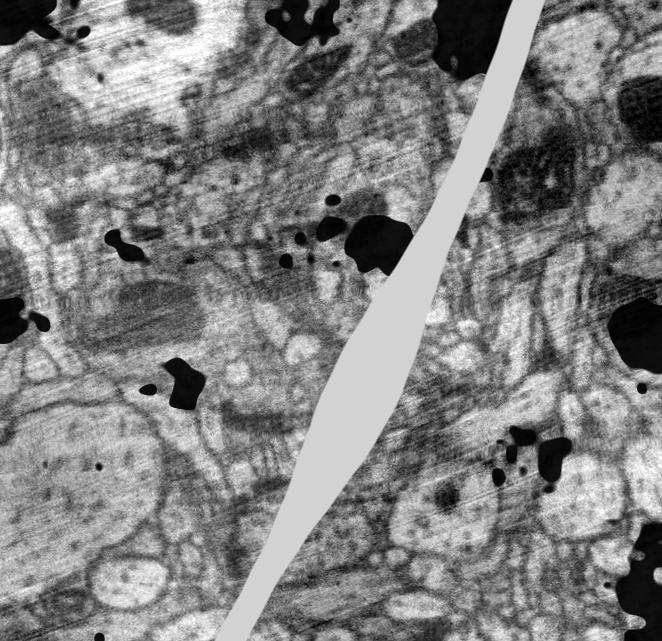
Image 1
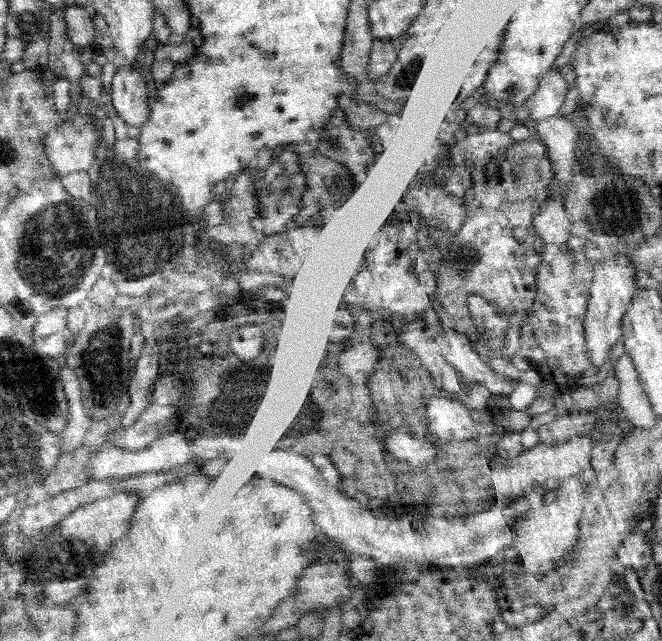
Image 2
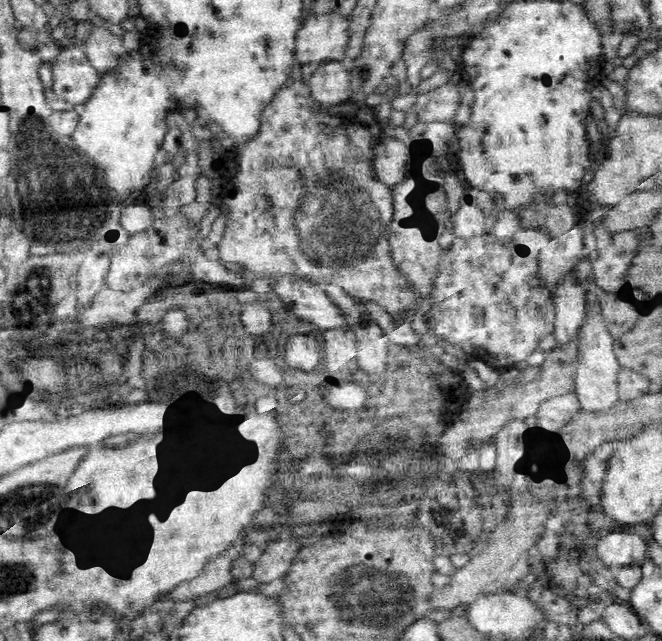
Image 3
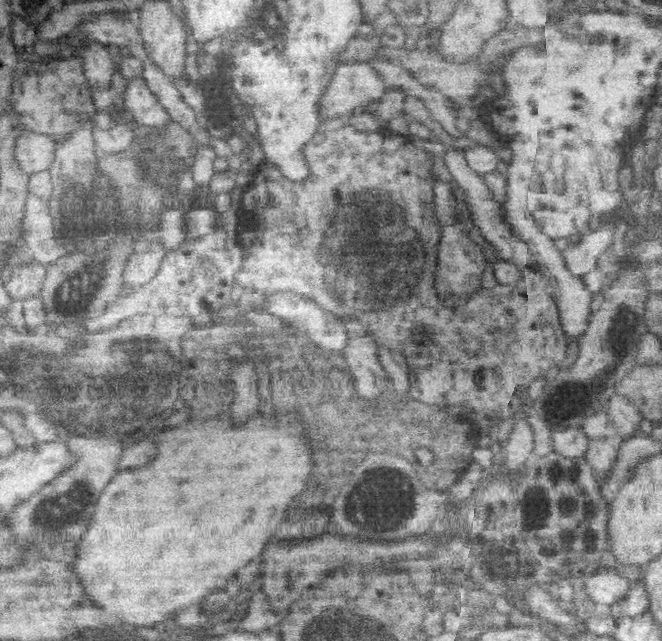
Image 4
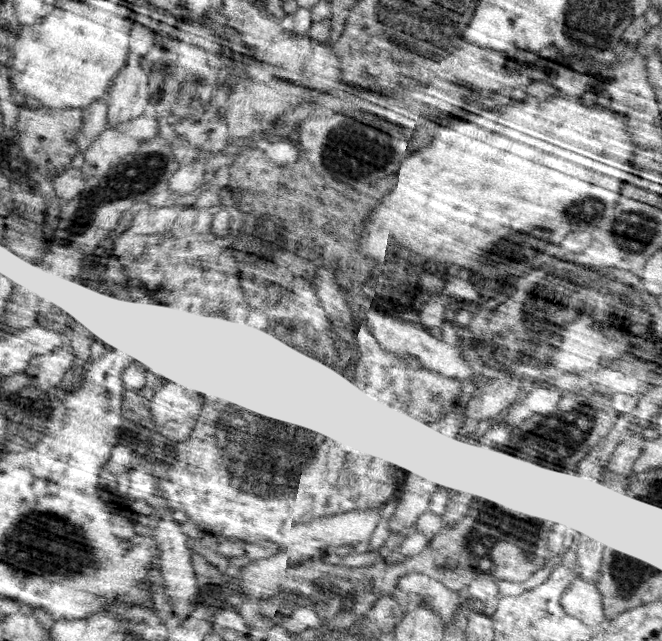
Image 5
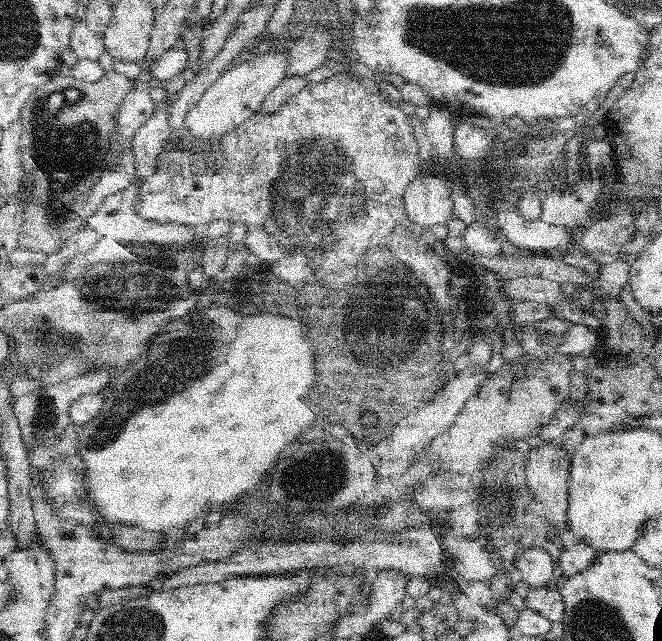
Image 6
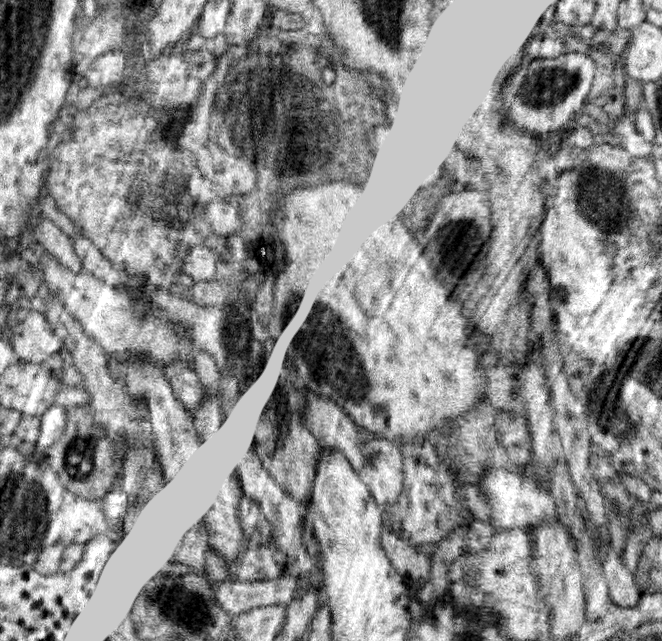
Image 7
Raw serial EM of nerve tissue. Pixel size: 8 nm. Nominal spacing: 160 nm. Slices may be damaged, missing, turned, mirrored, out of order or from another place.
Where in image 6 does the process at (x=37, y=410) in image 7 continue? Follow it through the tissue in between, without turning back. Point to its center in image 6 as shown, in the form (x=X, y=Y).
(x=128, y=40)

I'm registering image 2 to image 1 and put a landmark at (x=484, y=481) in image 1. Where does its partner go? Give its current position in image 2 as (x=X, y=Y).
(x=568, y=512)

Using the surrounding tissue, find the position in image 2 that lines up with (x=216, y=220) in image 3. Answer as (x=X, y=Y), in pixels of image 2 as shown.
(x=276, y=233)

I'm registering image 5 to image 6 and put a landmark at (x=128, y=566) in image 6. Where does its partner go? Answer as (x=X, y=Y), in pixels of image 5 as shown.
(x=575, y=89)

